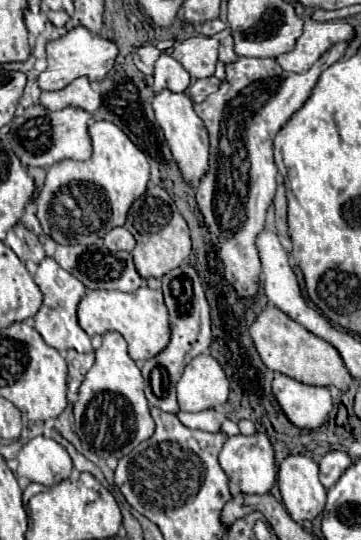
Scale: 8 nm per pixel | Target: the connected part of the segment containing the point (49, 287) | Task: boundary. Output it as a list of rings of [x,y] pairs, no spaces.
[[[44,258],[40,262],[38,272],[34,274],[34,282],[38,284],[38,288],[44,294],[42,308],[34,316],[34,328],[40,332],[44,342],[56,350],[74,348],[78,352],[90,352],[92,350],[90,336],[80,328],[78,318],[76,318],[76,308],[78,308],[78,302],[82,300],[82,296],[86,294],[86,286],[78,278],[74,278],[70,272],[60,268],[54,258]]]

